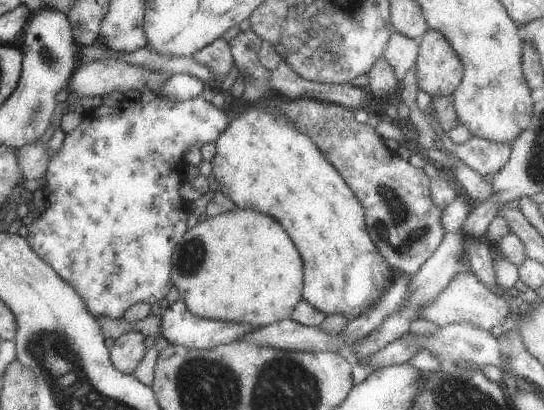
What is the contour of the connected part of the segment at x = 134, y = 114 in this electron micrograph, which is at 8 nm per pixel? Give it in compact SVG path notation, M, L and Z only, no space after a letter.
M194 97L185 101L174 102L168 99L158 99L156 98L151 102L140 102L139 99L125 99L118 106L108 107L105 105L97 106L93 109L88 110L78 122L78 125L70 132L66 133L63 138L63 143L60 145L60 148L52 155L49 156L45 171L45 185L40 189L40 192L43 193L44 199L46 200L44 210L42 210L40 216L33 222L30 223L27 227L27 234L25 236L26 242L31 246L32 250L34 250L35 254L38 255L48 266L64 281L67 282L75 291L76 294L82 299L84 306L87 308L87 311L94 317L98 318L99 316L107 316L111 319L117 319L122 317L122 313L126 308L132 306L132 304L136 304L136 302L147 302L151 305L153 302L157 302L161 298L164 298L165 294L168 292L168 289L172 286L171 284L171 276L170 276L170 259L174 246L178 240L180 240L181 234L186 232L186 218L187 218L187 202L182 200L180 195L178 195L178 187L181 183L184 182L183 171L184 171L184 157L183 154L188 151L192 146L197 146L200 148L203 144L214 142L220 133L227 127L229 123L229 118L226 117L226 114L222 111L222 109L214 107L212 103L208 101L204 101L202 97Z

